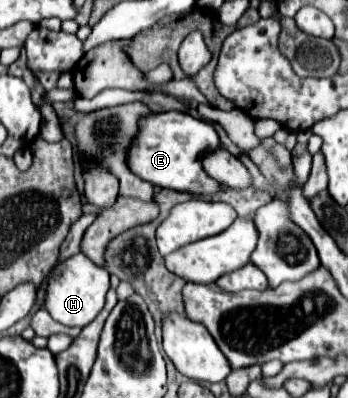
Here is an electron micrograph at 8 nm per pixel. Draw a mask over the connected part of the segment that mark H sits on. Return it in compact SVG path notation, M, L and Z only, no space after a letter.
M78 253L58 265L56 273L48 281L44 307L62 325L68 327L86 327L102 311L106 293L110 289L110 275L106 269L94 265L84 253Z

